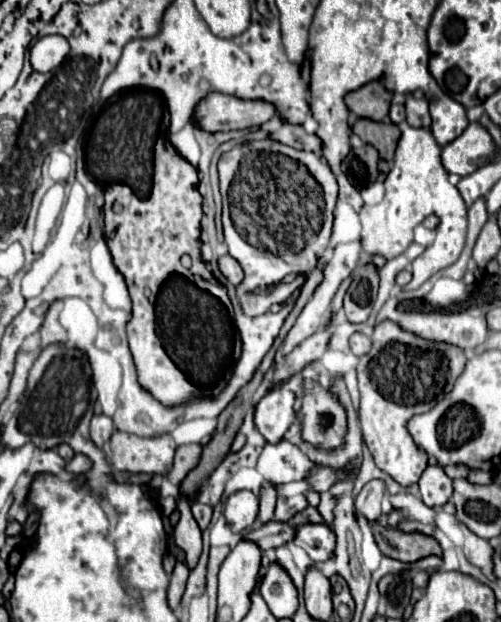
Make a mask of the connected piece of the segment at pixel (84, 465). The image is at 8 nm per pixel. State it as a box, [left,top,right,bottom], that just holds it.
[67,454,93,476]

